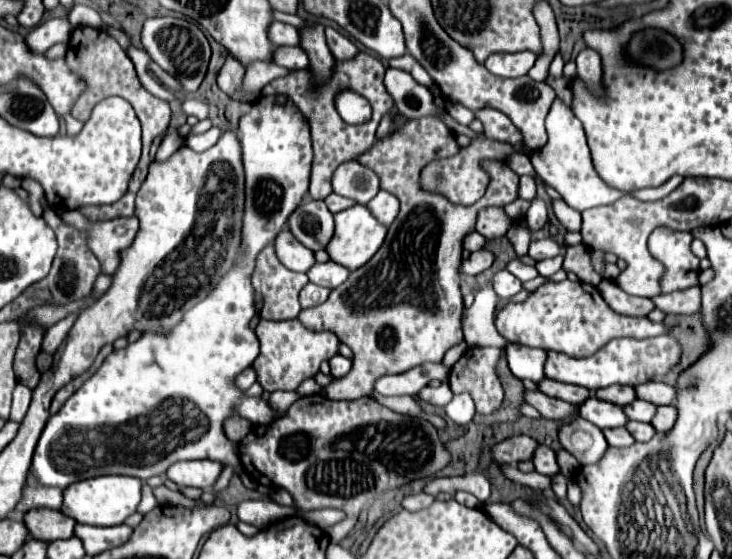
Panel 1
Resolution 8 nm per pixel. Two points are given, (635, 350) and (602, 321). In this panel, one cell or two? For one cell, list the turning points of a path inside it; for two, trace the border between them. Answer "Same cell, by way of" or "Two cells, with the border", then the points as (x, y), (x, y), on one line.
Two cells, with the border (548, 352), (556, 351), (569, 355), (569, 357), (583, 358), (594, 355), (611, 339), (628, 337), (641, 340), (670, 334)

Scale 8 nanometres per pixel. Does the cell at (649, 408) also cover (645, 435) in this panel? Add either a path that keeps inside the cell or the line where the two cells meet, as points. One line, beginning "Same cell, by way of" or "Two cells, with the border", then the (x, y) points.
Two cells, with the border (630, 420), (651, 424)

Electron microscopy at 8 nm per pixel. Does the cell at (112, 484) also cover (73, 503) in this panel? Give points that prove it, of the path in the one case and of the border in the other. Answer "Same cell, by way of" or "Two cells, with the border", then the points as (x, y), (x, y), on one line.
Same cell, by way of (95, 501)

